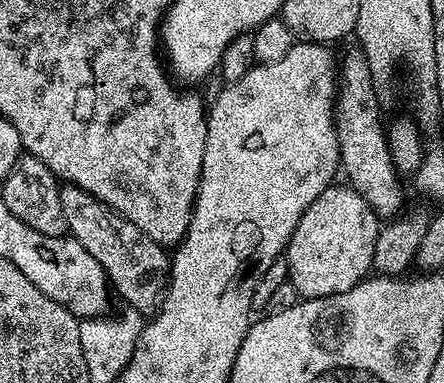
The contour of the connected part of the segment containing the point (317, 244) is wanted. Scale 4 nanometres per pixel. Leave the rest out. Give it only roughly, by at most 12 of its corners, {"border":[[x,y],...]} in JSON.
{"border":[[327,186],[288,238],[288,281],[311,300],[367,279],[380,218]]}

